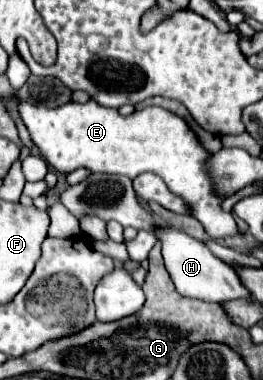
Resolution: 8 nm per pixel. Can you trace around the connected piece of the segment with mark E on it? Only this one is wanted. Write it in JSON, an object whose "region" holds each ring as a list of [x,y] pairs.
{"region":[[[95,100],[85,104],[69,102],[59,108],[19,102],[19,112],[41,156],[57,172],[67,174],[77,168],[87,168],[91,172],[123,174],[131,180],[143,172],[153,172],[189,206],[189,214],[203,224],[211,238],[239,234],[233,214],[221,208],[225,196],[219,192],[213,174],[207,170],[211,152],[201,146],[197,134],[181,116],[157,106],[147,106],[129,116],[121,116],[119,110],[99,106]]]}

